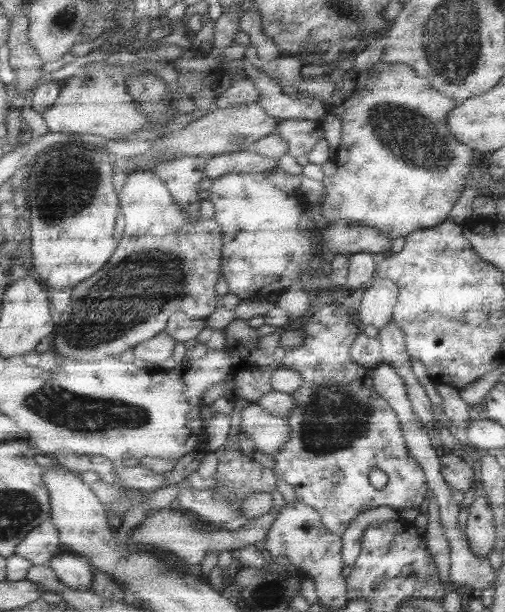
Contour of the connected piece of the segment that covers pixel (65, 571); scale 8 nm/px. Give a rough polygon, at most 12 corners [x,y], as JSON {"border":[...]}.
{"border":[[64,550],[50,562],[60,580],[92,589],[95,570],[87,556]]}

